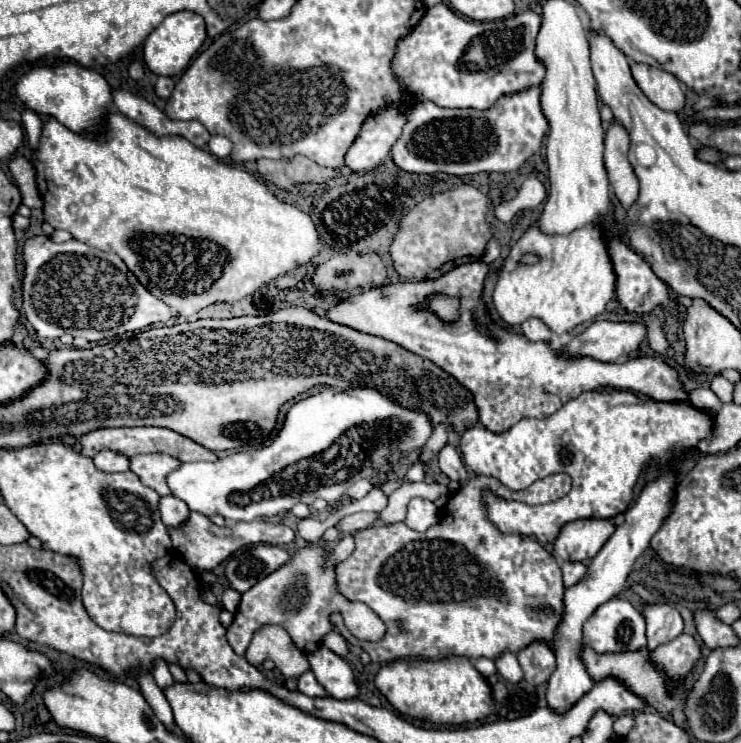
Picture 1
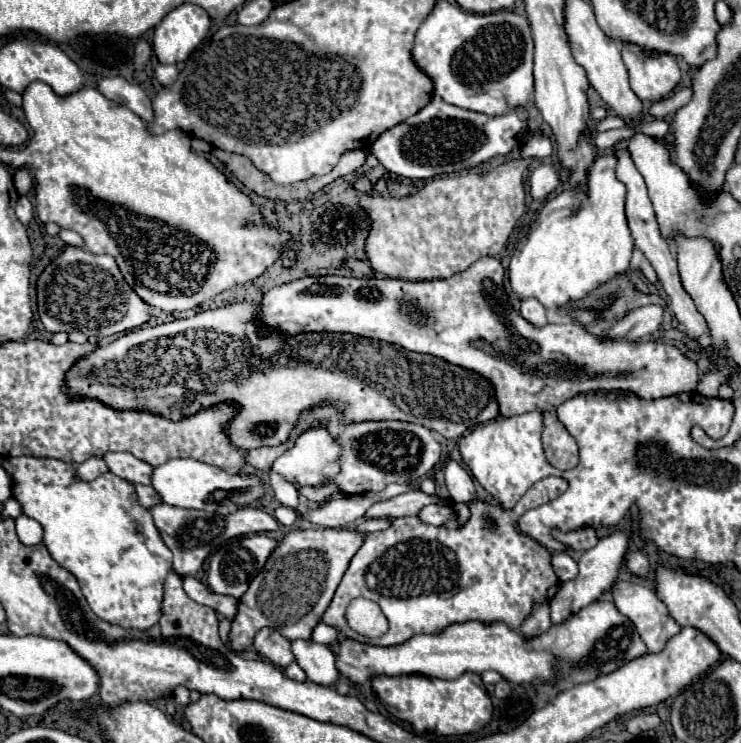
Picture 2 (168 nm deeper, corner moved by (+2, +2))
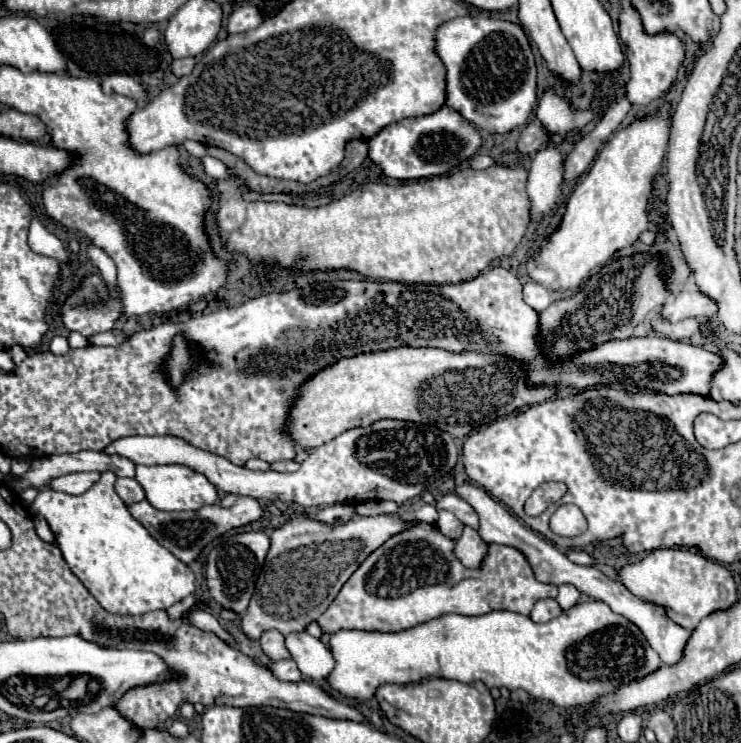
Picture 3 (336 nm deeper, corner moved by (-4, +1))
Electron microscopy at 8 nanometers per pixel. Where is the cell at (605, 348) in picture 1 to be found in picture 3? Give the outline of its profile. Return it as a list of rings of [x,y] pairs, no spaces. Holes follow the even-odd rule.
[[[682,290],[680,294],[666,300],[662,308],[662,316],[670,322],[680,322],[686,318],[696,318],[706,322],[714,318],[718,312],[718,304],[700,290]]]

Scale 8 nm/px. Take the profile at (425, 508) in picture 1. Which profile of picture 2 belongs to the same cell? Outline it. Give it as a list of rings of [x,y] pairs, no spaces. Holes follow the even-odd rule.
[[[426,505],[426,507],[420,509],[418,517],[420,517],[420,521],[424,521],[428,525],[444,525],[446,521],[452,521],[456,515],[454,515],[454,509],[452,507]]]

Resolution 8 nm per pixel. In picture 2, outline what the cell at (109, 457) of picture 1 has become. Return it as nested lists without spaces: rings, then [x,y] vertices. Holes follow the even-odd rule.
[[[90,457],[88,461],[76,465],[76,473],[78,473],[78,477],[84,479],[84,481],[92,481],[92,479],[104,475],[106,471],[110,471],[110,469],[108,469],[104,457]]]

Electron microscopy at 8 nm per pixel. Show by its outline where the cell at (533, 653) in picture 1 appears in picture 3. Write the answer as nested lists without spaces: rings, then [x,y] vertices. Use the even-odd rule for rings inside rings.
[[[540,600],[540,602],[536,602],[530,618],[534,622],[548,622],[548,620],[560,616],[560,614],[562,614],[562,608],[556,600]]]

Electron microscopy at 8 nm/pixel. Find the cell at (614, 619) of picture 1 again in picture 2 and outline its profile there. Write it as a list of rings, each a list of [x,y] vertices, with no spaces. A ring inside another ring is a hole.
[[[594,601],[592,605],[584,607],[580,613],[572,615],[562,625],[552,625],[544,635],[534,637],[534,639],[524,639],[518,631],[512,631],[504,623],[484,625],[480,621],[450,625],[448,629],[444,629],[438,635],[416,635],[416,637],[408,639],[404,645],[396,645],[396,647],[388,647],[388,649],[380,649],[380,647],[372,647],[372,645],[360,645],[358,641],[344,639],[340,643],[340,653],[336,657],[336,665],[338,665],[338,671],[342,675],[350,677],[356,683],[364,683],[364,681],[368,681],[369,678],[380,675],[380,673],[388,673],[388,675],[420,673],[420,675],[428,675],[428,677],[452,679],[452,677],[458,677],[460,673],[464,673],[464,671],[472,671],[472,673],[480,675],[482,671],[494,669],[506,681],[524,685],[524,683],[552,681],[552,663],[558,663],[560,669],[562,669],[562,685],[566,687],[566,685],[586,683],[586,681],[596,679],[598,675],[616,671],[620,665],[644,655],[646,651],[648,649],[646,649],[644,641],[640,639],[636,627],[632,625],[632,621],[628,617],[624,617],[612,601]]]

